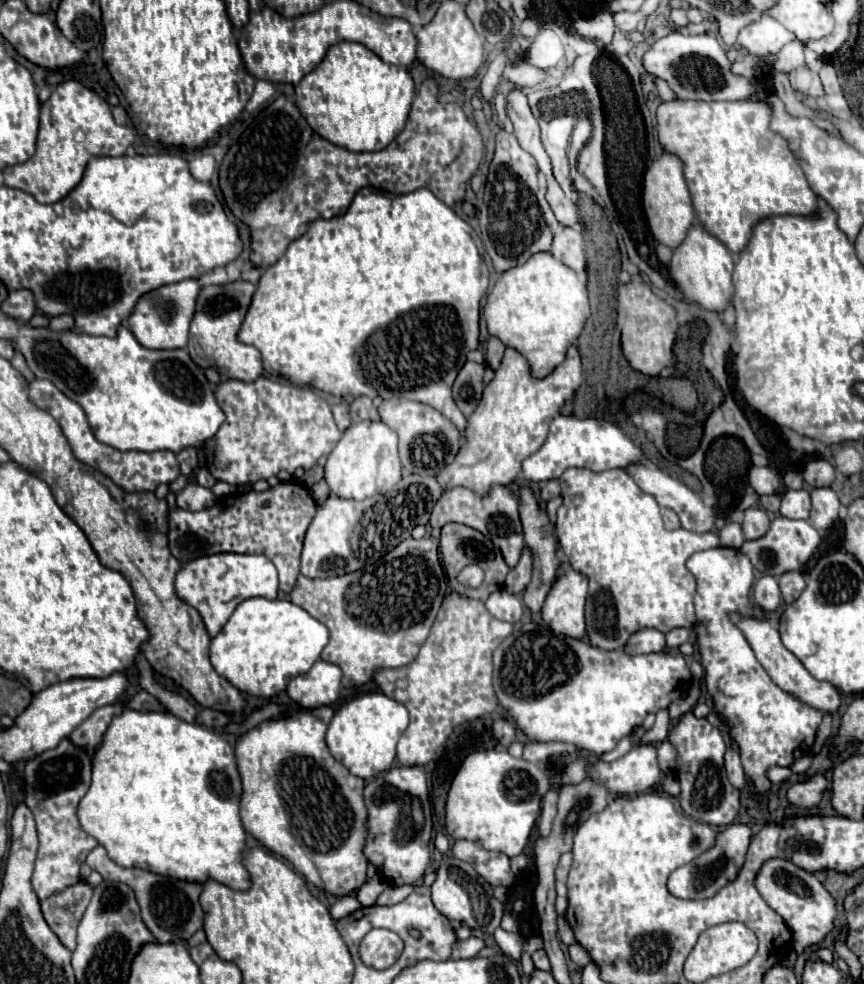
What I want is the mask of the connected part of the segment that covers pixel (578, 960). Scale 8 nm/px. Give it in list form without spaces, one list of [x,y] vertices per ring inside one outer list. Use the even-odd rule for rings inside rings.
[[[570,945],[568,947],[568,955],[570,955],[570,959],[578,965],[578,967],[584,967],[584,965],[588,965],[592,959],[588,957],[588,953],[580,947],[580,945]]]

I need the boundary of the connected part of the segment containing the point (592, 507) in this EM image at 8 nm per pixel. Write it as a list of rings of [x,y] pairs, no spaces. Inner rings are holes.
[[[566,469],[558,481],[564,503],[558,509],[556,535],[568,563],[590,581],[586,601],[588,641],[612,651],[622,649],[628,637],[644,627],[662,633],[676,627],[692,629],[696,623],[692,603],[696,581],[686,569],[686,559],[696,551],[718,547],[718,535],[664,529],[656,499],[640,491],[624,469],[600,473]]]

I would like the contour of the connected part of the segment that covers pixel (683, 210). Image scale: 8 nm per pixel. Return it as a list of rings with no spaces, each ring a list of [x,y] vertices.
[[[662,153],[644,175],[644,211],[648,217],[650,231],[656,237],[656,241],[670,249],[676,249],[684,241],[694,221],[694,207],[682,171],[682,161],[676,155]]]

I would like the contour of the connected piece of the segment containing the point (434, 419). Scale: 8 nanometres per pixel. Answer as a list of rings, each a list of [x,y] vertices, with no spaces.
[[[386,399],[382,401],[382,405],[378,407],[378,413],[380,413],[380,419],[392,427],[398,437],[400,437],[400,443],[398,443],[398,451],[400,451],[400,461],[402,461],[402,467],[406,471],[414,471],[414,463],[410,459],[410,449],[412,449],[412,443],[418,435],[424,435],[424,433],[442,433],[448,441],[448,447],[450,447],[450,457],[456,455],[458,447],[460,447],[460,433],[456,431],[456,427],[440,413],[436,411],[434,407],[428,407],[426,403],[416,403],[416,401],[410,401],[410,399]]]

